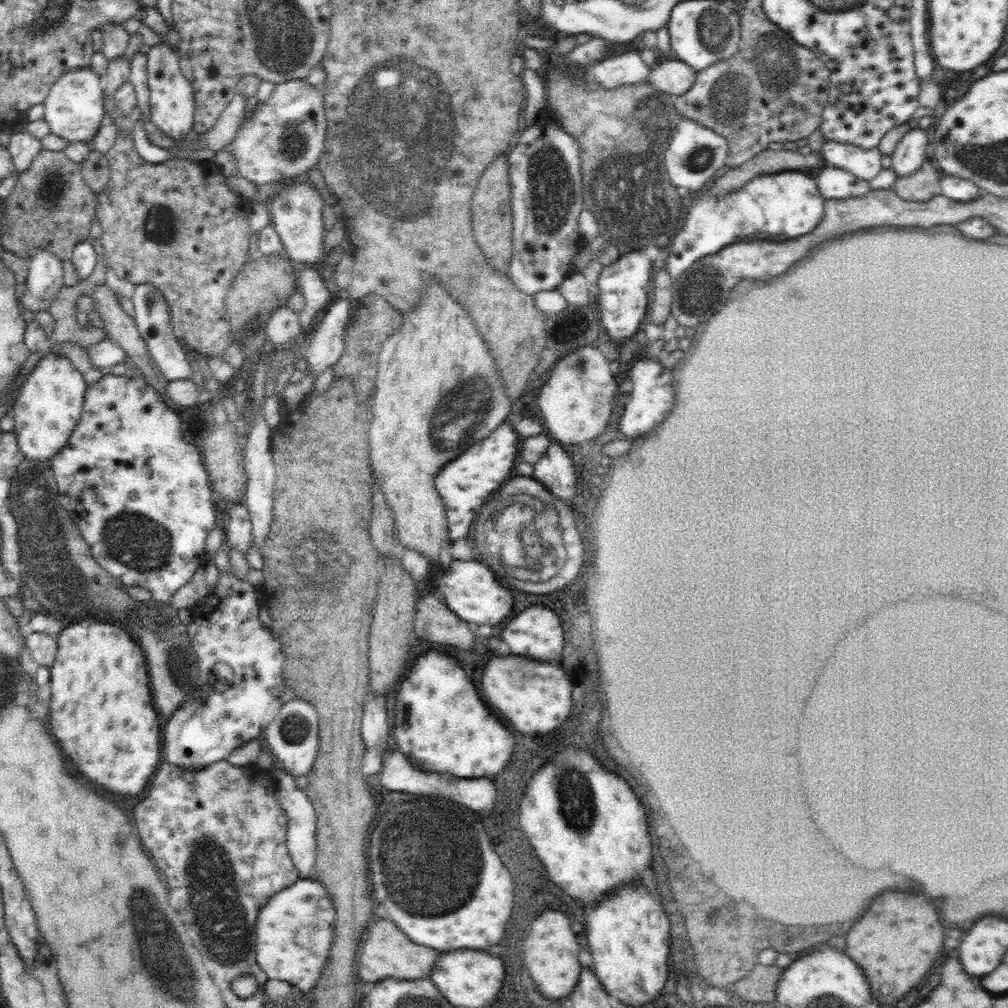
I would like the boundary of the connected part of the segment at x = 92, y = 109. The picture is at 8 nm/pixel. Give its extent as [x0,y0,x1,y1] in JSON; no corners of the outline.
[44,67,106,143]

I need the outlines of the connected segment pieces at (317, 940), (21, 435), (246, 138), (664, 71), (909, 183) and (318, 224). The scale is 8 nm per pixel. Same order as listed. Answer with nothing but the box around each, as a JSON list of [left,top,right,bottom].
[[255,878,337,993],[11,352,87,465],[232,79,329,185],[646,58,697,94],[892,158,943,202],[268,181,328,264]]

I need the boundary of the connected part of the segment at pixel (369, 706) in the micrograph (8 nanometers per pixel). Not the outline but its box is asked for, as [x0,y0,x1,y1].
[361,692,390,750]

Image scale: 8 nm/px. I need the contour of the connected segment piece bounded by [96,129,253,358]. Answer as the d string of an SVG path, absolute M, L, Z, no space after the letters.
M119 129L114 146L107 152L107 159L111 168L108 186L103 190L102 195L98 197L98 206L96 207L96 217L102 227L102 235L100 240L105 250L105 262L107 266L113 269L120 279L131 281L135 285L140 283L150 283L156 286L156 290L160 290L167 301L169 312L171 314L171 326L175 337L184 347L190 350L196 350L204 357L222 357L228 349L234 346L233 334L229 331L228 317L225 309L224 299L231 290L232 283L236 279L236 275L242 270L248 258L248 240L250 240L250 219L248 215L252 211L252 201L243 197L237 192L230 191L226 186L226 177L220 174L220 170L214 168L214 172L204 170L198 161L188 161L180 157L168 159L164 162L154 164L146 162L136 150L133 136L131 132L121 131Z

